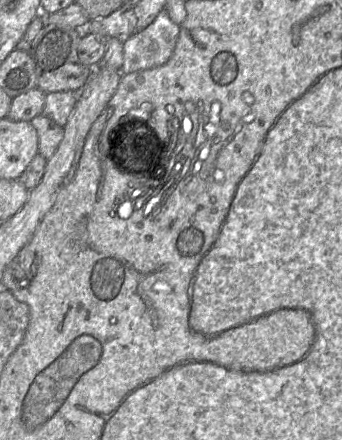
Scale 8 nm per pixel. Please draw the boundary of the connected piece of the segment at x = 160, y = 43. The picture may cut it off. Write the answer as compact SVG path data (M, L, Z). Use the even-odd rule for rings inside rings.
M164 8L145 29L123 42L122 74L152 69L164 65L172 56L180 31Z

